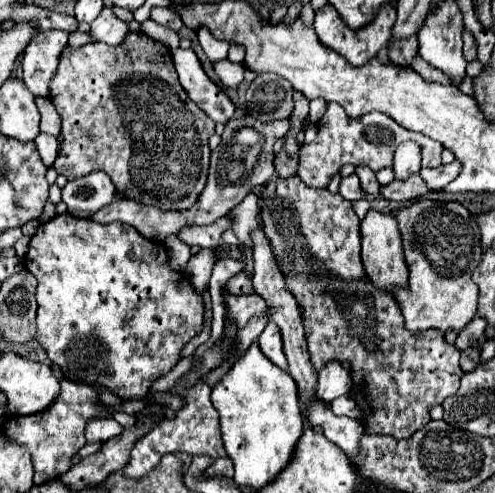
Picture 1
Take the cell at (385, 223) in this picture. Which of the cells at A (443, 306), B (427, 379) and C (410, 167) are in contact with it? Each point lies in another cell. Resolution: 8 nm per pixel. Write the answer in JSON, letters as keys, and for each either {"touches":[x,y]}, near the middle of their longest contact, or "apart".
{"A":{"touches":[403,255]},"B":{"touches":[363,265]},"C":"apart"}

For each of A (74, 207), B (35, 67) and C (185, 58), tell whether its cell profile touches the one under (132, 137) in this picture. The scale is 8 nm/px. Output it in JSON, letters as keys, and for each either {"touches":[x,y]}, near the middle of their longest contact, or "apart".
{"A":{"touches":[104,173]},"B":{"touches":[56,71]},"C":{"touches":[186,91]}}

